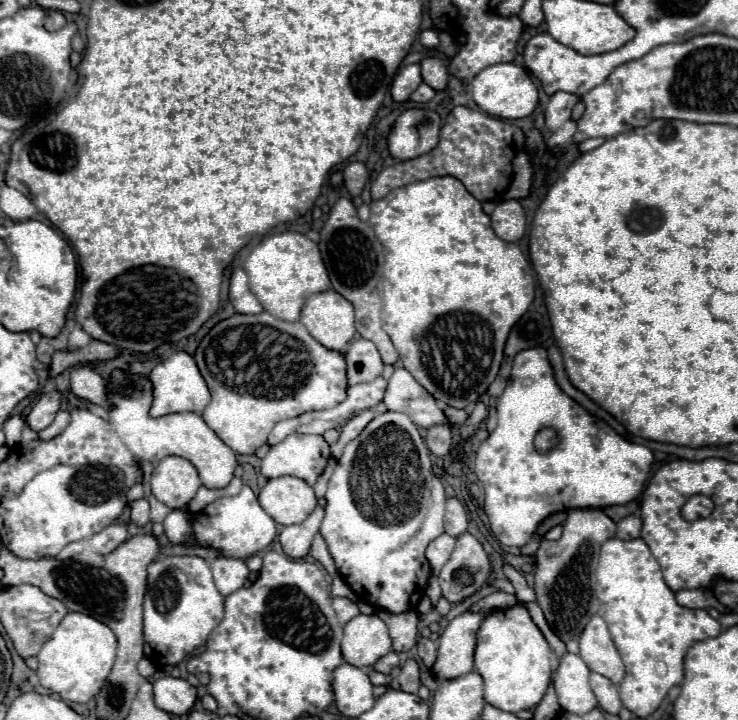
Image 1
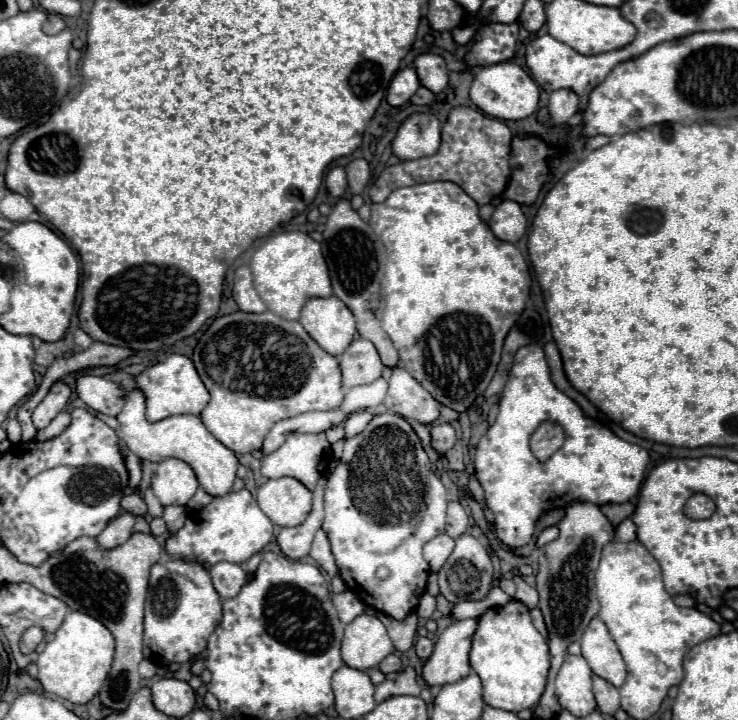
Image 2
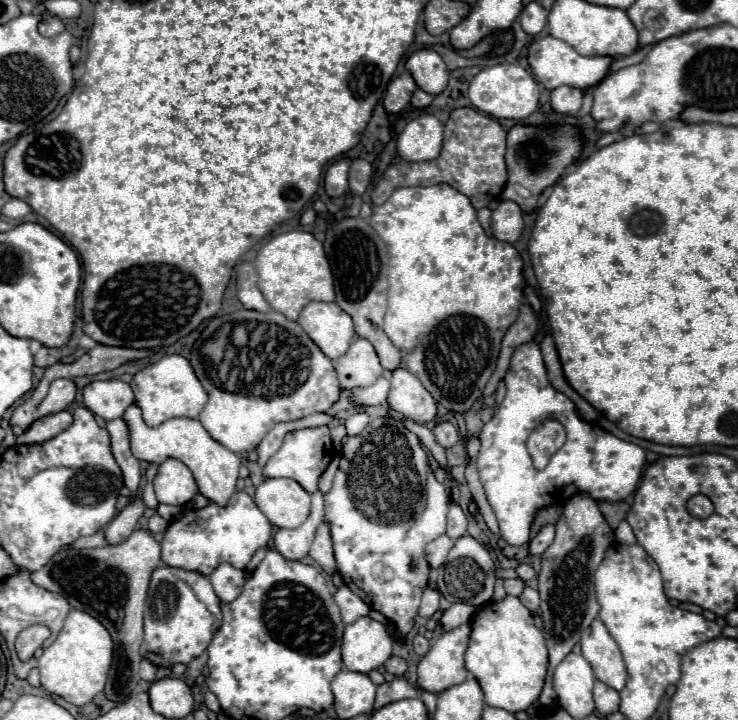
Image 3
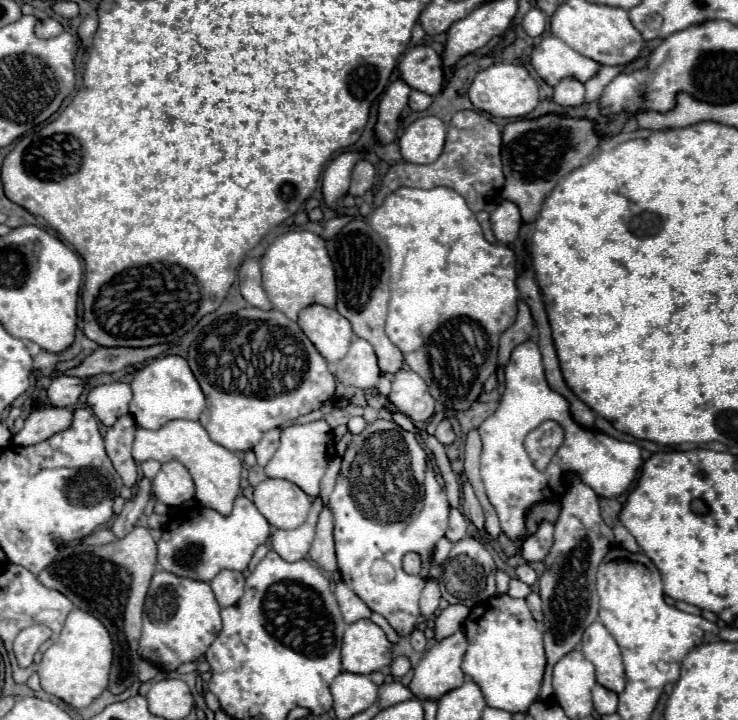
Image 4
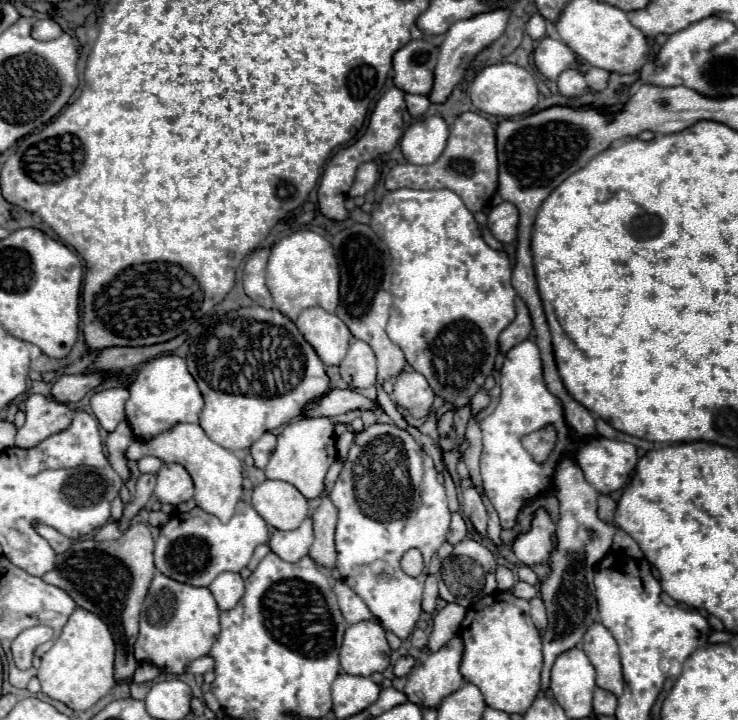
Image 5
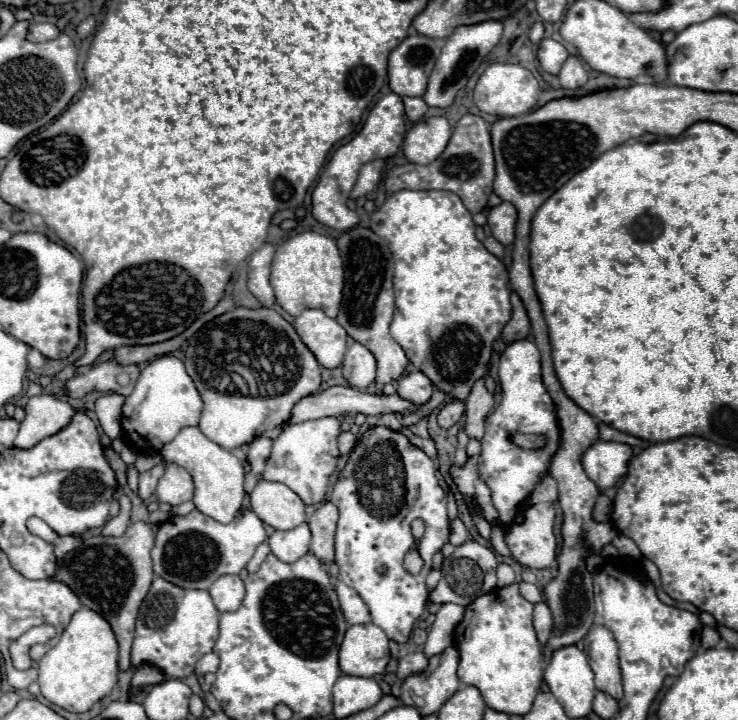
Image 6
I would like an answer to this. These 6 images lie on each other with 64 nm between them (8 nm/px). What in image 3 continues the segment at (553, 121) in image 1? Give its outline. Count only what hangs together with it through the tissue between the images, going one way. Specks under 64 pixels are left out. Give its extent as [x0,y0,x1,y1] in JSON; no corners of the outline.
[550,86,584,114]

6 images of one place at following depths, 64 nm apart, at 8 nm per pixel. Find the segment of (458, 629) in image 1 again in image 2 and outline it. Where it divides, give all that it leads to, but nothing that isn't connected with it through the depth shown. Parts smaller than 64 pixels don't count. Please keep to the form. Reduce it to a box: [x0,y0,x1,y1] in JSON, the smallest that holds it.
[422,618,478,686]

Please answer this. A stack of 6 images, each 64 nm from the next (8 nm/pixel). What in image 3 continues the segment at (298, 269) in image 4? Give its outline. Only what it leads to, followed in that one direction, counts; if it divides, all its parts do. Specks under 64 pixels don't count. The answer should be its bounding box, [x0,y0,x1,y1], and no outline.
[253,230,334,320]

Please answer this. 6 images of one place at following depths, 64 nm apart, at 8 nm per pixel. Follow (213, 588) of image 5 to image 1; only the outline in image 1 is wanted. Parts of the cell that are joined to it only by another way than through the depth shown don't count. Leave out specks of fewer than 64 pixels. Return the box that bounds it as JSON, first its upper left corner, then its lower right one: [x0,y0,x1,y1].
[212,558,248,596]

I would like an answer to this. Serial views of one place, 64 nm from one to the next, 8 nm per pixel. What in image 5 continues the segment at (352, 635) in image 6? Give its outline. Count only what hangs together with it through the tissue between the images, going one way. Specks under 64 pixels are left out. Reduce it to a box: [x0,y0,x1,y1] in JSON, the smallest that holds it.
[340,620,392,676]

